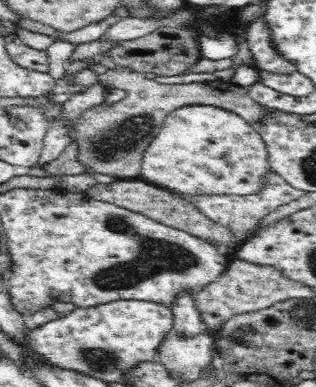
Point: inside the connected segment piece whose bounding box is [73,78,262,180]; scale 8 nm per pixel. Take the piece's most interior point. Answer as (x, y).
(112, 140)

